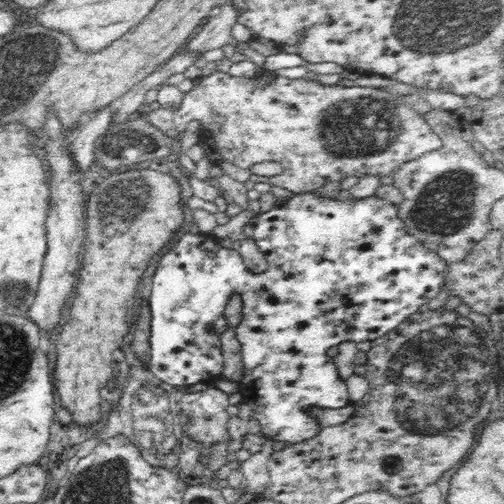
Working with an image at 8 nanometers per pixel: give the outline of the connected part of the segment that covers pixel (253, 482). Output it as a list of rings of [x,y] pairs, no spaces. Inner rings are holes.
[[[265,437],[261,452],[252,454],[241,464],[241,470],[247,480],[248,492],[262,492],[269,485],[268,464],[270,456],[274,453],[272,444],[274,444],[274,440]]]

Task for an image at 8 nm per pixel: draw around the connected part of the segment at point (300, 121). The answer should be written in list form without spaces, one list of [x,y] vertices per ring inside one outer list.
[[[214,70],[206,75],[202,75],[195,80],[193,89],[187,93],[184,93],[184,98],[180,102],[178,108],[162,108],[152,110],[146,114],[146,119],[156,128],[168,135],[171,138],[171,142],[181,140],[182,132],[186,130],[188,122],[191,120],[198,120],[201,122],[201,129],[199,134],[202,134],[202,138],[211,138],[217,143],[217,151],[220,153],[223,160],[227,160],[237,166],[238,169],[248,170],[252,168],[254,164],[260,164],[260,162],[278,162],[282,166],[282,173],[276,176],[259,176],[253,175],[253,182],[266,182],[272,186],[280,186],[280,188],[286,188],[291,193],[304,193],[316,191],[321,186],[328,184],[328,182],[340,182],[348,176],[366,176],[366,174],[373,174],[374,176],[386,176],[389,172],[395,172],[404,162],[408,160],[414,160],[427,152],[439,149],[441,147],[441,138],[432,130],[429,122],[425,119],[424,115],[420,115],[410,106],[404,102],[399,102],[397,95],[385,91],[382,89],[362,86],[342,87],[340,85],[322,85],[315,80],[306,79],[290,79],[274,74],[271,83],[267,84],[267,87],[258,87],[256,85],[256,79],[248,77],[232,76],[229,72],[224,73],[218,70]]]

